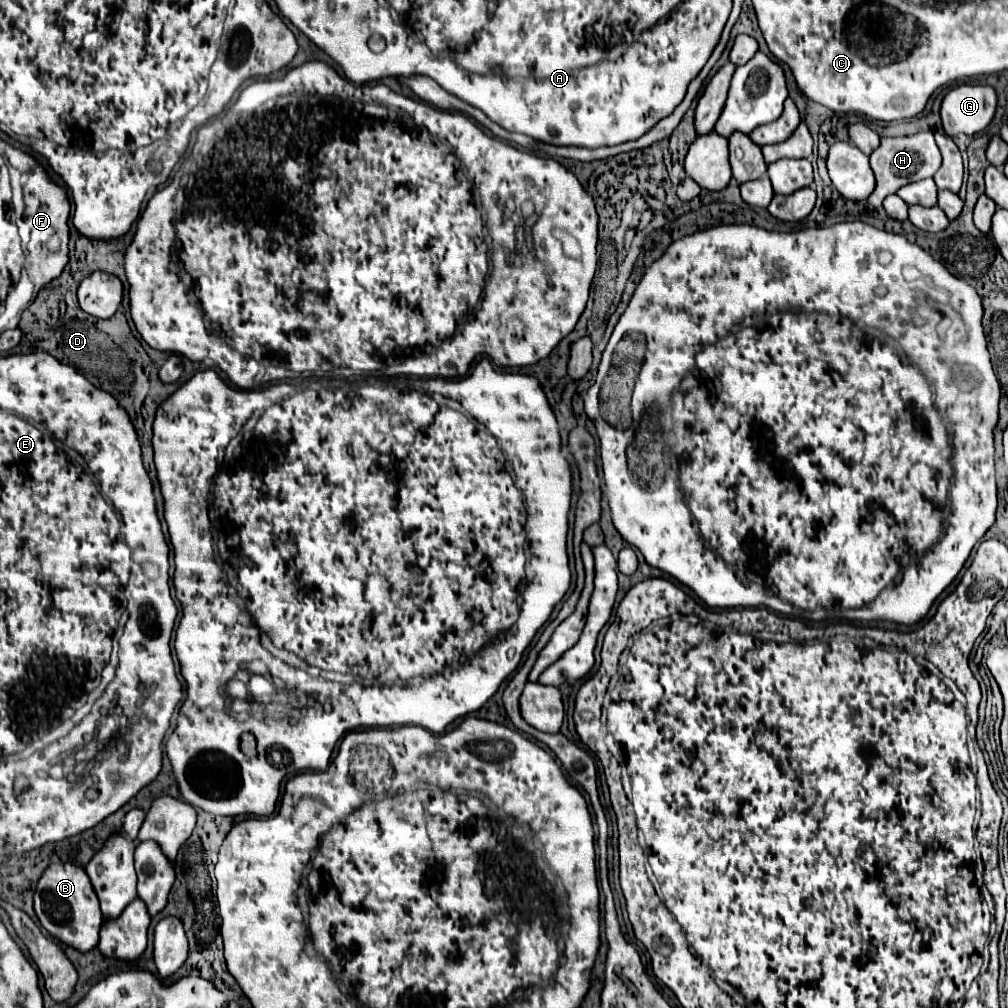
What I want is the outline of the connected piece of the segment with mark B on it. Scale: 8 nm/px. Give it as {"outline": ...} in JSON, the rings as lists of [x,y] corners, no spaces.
{"outline":[[[53,864],[41,876],[35,888],[35,914],[41,926],[59,942],[75,948],[77,952],[89,952],[99,942],[101,910],[95,890],[83,868],[73,864]]]}

